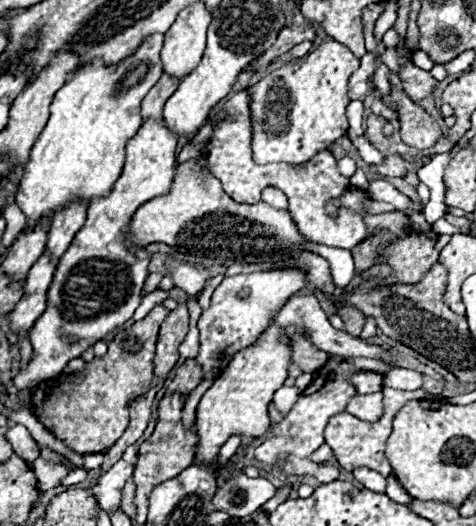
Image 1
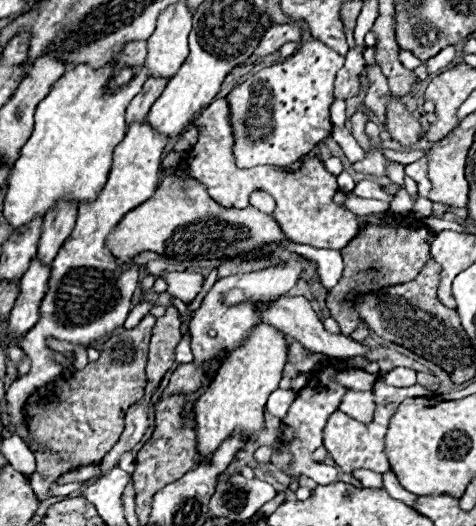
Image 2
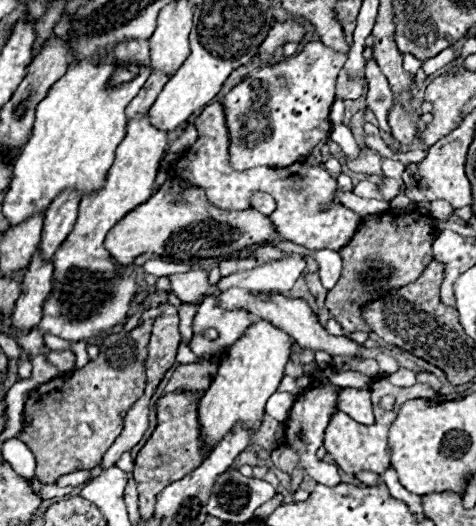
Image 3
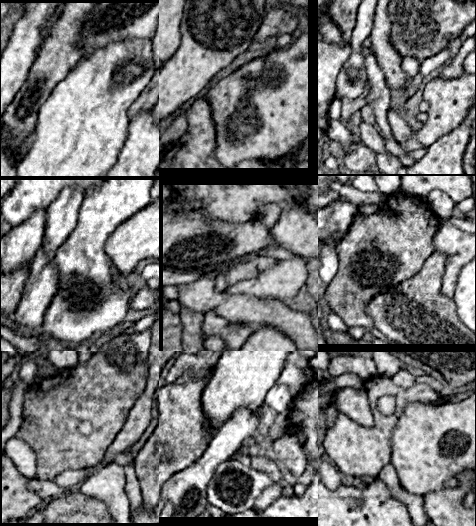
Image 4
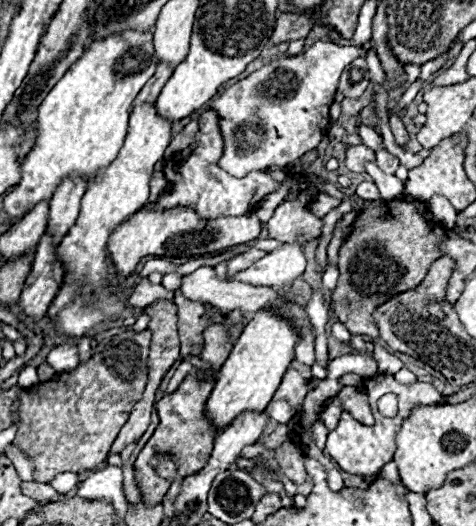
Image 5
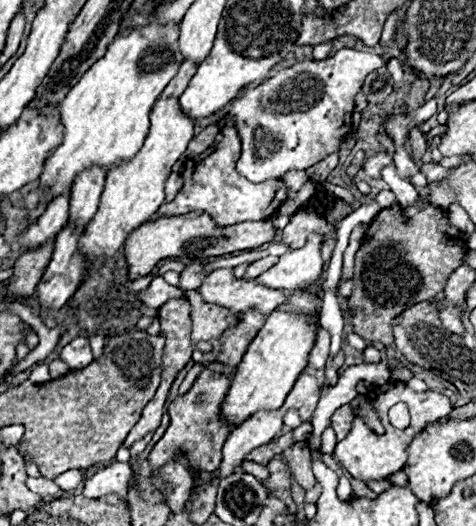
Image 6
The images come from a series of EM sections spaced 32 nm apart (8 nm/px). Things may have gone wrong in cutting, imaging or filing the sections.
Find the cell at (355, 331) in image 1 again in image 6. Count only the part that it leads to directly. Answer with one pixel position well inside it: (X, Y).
(406, 256)

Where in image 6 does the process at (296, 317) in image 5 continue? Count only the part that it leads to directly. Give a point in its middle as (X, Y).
(220, 287)

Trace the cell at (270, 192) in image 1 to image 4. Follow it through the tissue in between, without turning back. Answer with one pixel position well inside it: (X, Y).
(269, 215)

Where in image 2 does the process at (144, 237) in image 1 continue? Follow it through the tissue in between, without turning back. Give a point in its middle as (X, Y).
(182, 222)

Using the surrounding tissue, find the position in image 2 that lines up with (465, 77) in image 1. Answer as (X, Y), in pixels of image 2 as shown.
(448, 72)

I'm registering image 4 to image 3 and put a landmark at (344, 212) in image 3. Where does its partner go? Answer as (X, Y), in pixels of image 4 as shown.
(342, 205)

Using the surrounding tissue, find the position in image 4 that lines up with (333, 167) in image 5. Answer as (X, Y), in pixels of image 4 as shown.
(332, 165)

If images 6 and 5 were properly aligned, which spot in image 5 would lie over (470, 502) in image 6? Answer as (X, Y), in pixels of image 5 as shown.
(463, 491)

